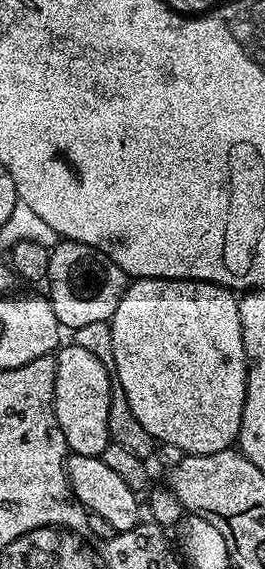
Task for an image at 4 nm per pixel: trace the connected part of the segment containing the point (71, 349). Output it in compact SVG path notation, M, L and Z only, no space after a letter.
M72 343L62 344L55 356L57 370L53 406L65 441L73 453L100 457L110 443L107 415L111 407L111 391L114 387L110 366L99 363L99 359L91 355L91 351Z

